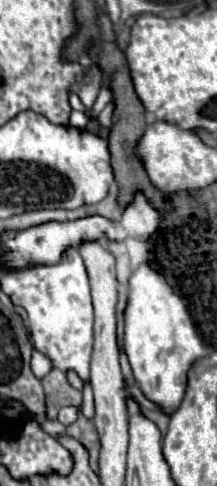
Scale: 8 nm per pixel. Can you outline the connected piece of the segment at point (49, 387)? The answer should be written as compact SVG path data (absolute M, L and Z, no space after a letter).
M51 369L41 379L41 385L45 389L45 405L47 405L45 419L57 419L57 411L61 407L79 405L81 401L81 393L69 385L65 373L59 369Z

